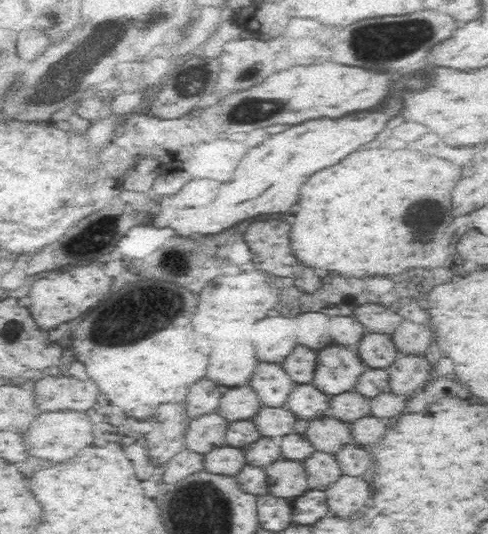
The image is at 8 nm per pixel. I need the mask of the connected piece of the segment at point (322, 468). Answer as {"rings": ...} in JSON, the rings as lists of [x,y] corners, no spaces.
{"rings":[[[316,451],[302,462],[310,479],[308,487],[312,490],[324,489],[340,477],[340,467],[333,454]]]}

